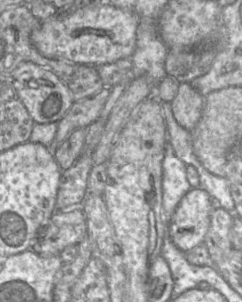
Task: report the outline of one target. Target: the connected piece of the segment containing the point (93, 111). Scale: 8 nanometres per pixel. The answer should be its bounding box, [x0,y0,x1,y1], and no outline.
[52,87,112,148]

